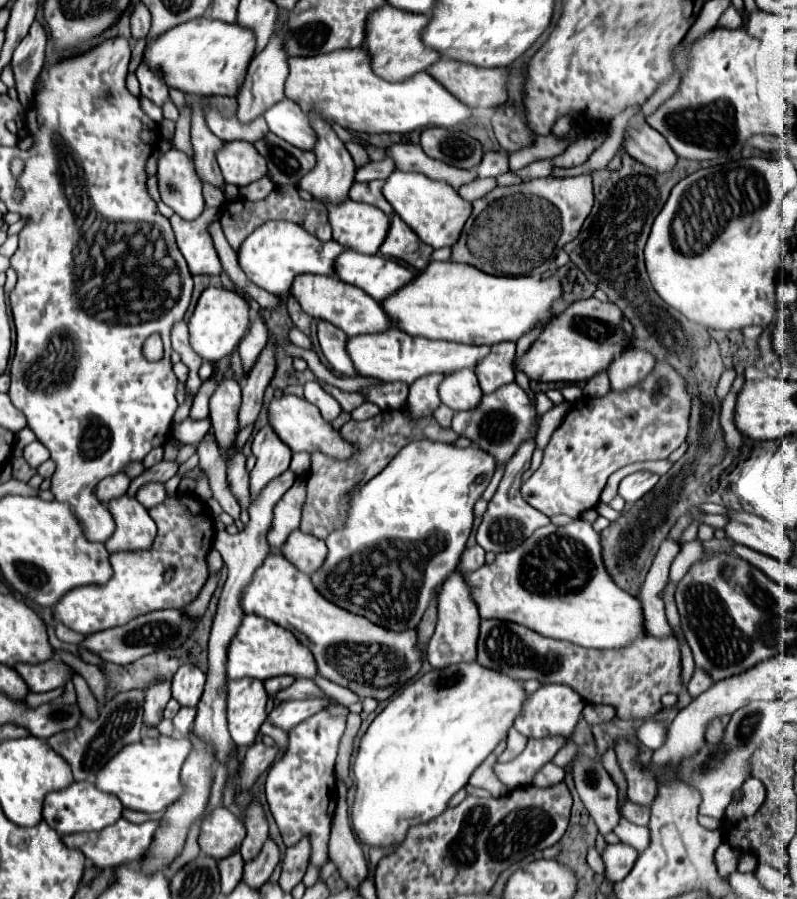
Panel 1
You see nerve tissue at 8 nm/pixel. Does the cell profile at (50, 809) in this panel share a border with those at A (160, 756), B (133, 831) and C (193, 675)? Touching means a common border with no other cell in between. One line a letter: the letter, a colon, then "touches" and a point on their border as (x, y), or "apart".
A: touches (109, 793)
B: touches (92, 831)
C: apart

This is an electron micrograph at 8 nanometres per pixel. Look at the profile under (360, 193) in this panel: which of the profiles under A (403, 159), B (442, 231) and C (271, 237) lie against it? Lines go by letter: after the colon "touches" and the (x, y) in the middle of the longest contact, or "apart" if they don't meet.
A: apart
B: touches (386, 198)
C: apart

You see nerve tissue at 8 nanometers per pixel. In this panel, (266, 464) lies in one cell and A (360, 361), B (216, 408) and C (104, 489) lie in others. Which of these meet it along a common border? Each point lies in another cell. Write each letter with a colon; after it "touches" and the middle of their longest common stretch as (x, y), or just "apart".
A: apart
B: apart
C: apart

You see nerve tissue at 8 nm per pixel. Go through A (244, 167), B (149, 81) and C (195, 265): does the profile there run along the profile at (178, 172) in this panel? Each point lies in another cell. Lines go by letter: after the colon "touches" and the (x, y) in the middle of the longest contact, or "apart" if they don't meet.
A: apart
B: apart
C: touches (190, 219)

